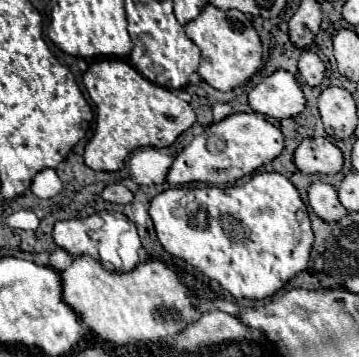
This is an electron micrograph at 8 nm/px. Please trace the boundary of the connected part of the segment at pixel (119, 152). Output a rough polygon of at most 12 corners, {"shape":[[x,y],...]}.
{"shape":[[124,59],[84,87],[96,133],[84,163],[118,171],[136,147],[170,147],[196,113]]}

